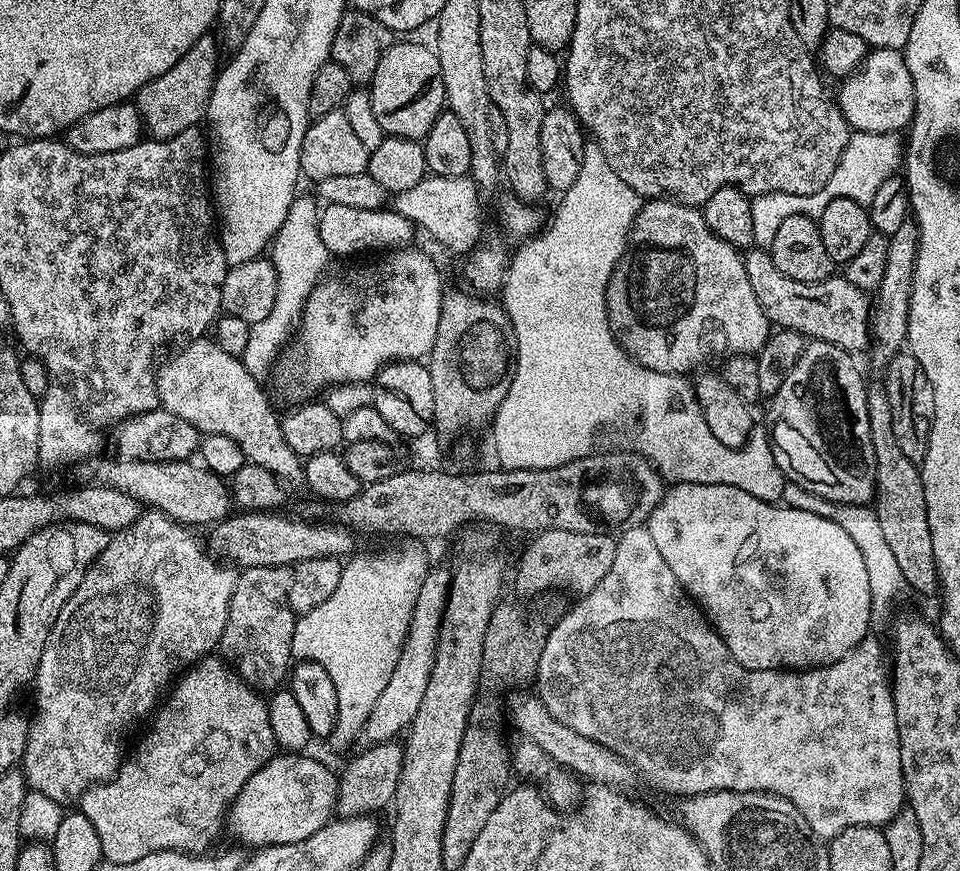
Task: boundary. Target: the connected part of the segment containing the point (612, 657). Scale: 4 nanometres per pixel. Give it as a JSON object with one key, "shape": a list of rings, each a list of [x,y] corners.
{"shape":[[[646,526],[625,528],[619,533],[616,542],[616,553],[606,578],[594,586],[594,590],[583,593],[580,600],[557,624],[551,625],[544,643],[541,656],[544,664],[548,664],[548,672],[544,676],[552,676],[556,672],[556,664],[568,656],[568,644],[588,644],[588,735],[594,742],[614,750],[626,763],[632,765],[652,784],[657,784],[666,792],[673,792],[676,798],[697,796],[702,792],[769,792],[775,796],[786,798],[806,818],[810,830],[821,841],[827,842],[850,826],[870,826],[883,829],[892,823],[893,818],[905,807],[904,775],[902,774],[902,754],[898,738],[898,722],[894,714],[892,689],[886,675],[886,654],[880,650],[880,644],[872,634],[865,636],[850,654],[842,654],[838,662],[825,664],[823,668],[807,670],[750,670],[742,666],[730,654],[726,642],[722,642],[719,632],[712,627],[708,617],[700,611],[695,599],[689,596],[674,578],[674,570],[666,566],[666,558],[662,558],[658,546],[654,546],[654,538],[650,538],[650,530]]]}

